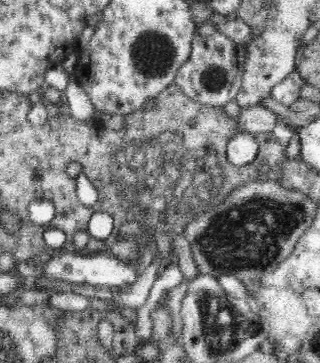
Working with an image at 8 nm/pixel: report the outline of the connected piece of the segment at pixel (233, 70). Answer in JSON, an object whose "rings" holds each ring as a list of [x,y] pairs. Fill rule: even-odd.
{"rings":[[[203,23],[197,27],[192,40],[192,50],[185,64],[177,72],[174,86],[191,101],[211,108],[222,109],[227,102],[235,100],[242,85],[242,77],[247,62],[247,45],[227,38],[216,28],[217,24]]]}

